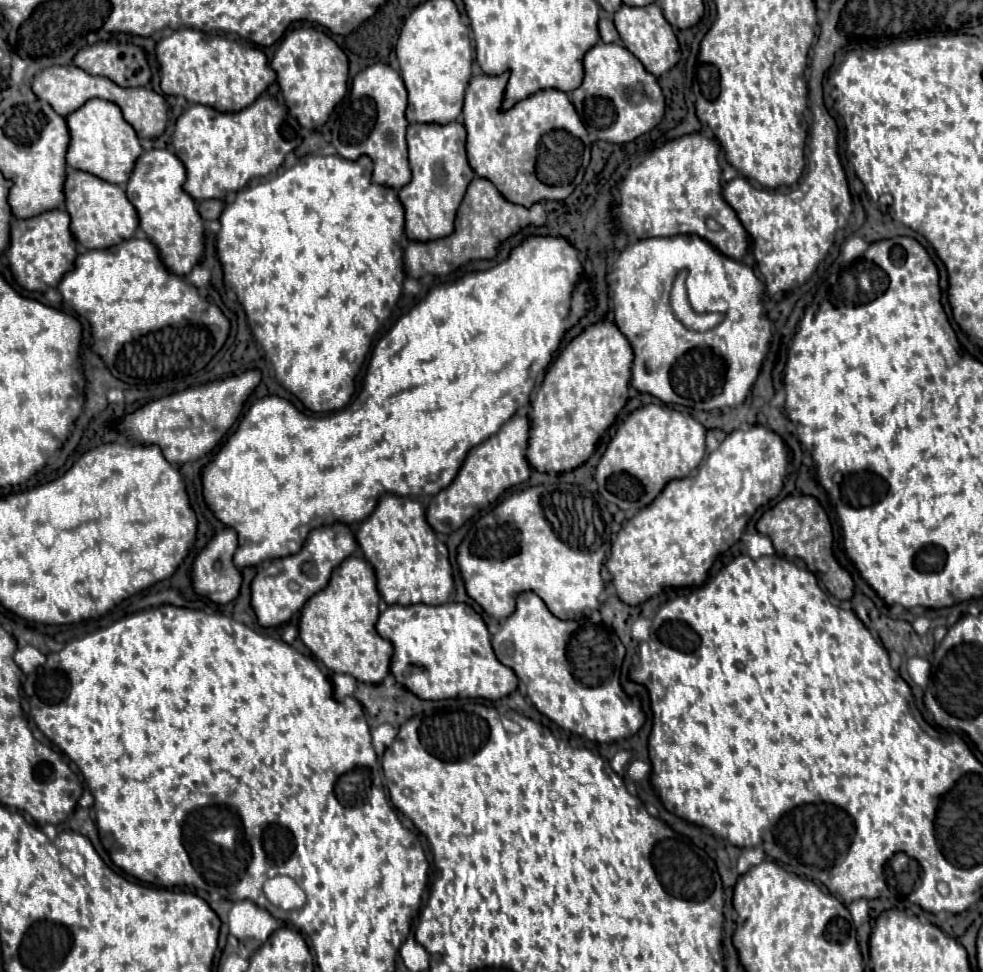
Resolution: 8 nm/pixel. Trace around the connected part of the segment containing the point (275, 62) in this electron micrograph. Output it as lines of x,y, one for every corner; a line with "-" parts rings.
298,28
288,32
282,38
270,66
278,76
280,92
290,114
294,114
294,118
298,118
300,126
306,130
320,128
348,90
346,54
332,38
316,28

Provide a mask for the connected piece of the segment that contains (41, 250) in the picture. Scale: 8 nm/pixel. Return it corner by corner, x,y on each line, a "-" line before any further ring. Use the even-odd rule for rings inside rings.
50,210
34,218
14,218
10,222
10,246
6,250
12,278
28,292
56,288
60,278
74,266
76,242
70,234
70,216
66,210

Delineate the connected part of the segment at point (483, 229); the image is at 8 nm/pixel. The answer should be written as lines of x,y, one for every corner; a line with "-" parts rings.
476,178
470,182
466,196
456,214
456,228
448,238
428,242
411,241
404,251
406,273
414,278
425,274
447,275
456,272
462,264
470,260
492,260
504,240
514,236
518,230
526,226
542,226
546,222
546,214
542,204
534,204
532,208
524,208
518,204
510,204
502,198
502,194
494,188
492,182
484,178

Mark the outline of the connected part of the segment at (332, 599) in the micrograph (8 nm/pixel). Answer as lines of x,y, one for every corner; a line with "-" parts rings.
362,556
346,558
334,568
326,588
316,592
302,608
298,630
304,646
332,672
344,672
358,682
378,684
390,672
392,644
378,636
374,624
378,620
380,594
372,566

